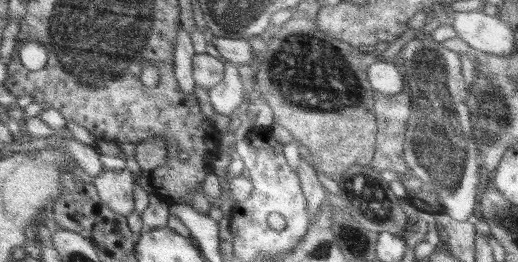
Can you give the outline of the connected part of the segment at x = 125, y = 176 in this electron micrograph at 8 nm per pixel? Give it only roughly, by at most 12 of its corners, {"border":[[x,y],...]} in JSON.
{"border":[[127,168],[91,180],[111,211],[134,211],[134,177]]}

